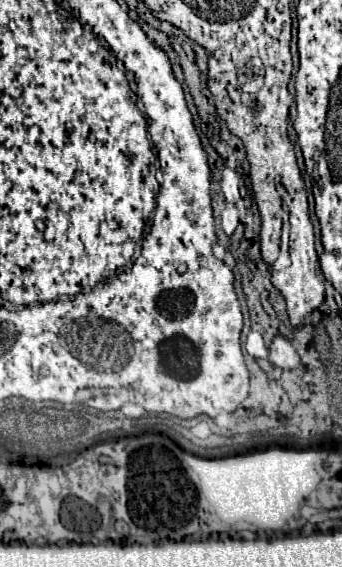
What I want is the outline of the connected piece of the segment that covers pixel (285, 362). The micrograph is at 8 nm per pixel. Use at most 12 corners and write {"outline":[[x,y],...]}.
{"outline":[[275,336],[269,346],[273,366],[293,370],[301,358],[285,336]]}

